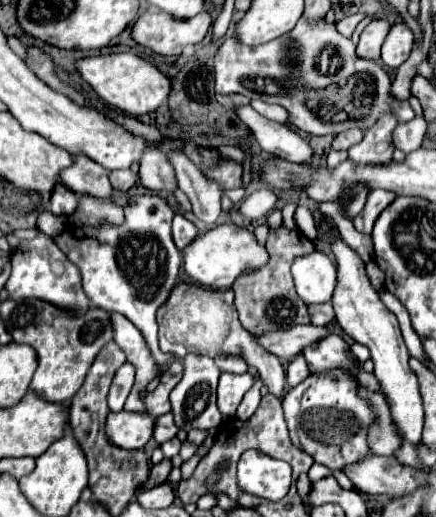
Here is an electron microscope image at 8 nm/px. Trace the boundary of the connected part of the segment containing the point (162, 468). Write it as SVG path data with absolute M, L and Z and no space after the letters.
M163 459L161 463L153 465L153 467L151 467L151 473L149 473L149 479L147 479L147 485L145 485L141 491L149 489L149 487L155 487L155 485L159 485L159 483L165 483L167 477L169 477L171 467L173 467L173 465L171 465L169 459Z

